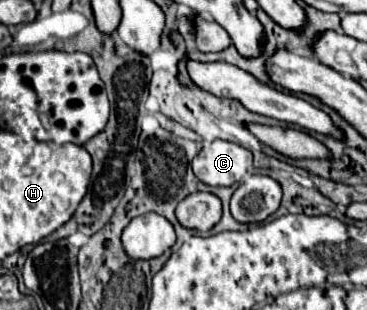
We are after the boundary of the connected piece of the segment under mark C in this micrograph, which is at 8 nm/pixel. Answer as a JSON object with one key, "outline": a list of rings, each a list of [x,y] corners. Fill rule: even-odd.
{"outline":[[[217,139],[199,151],[199,155],[191,161],[191,169],[205,185],[231,187],[241,181],[251,163],[253,155],[249,149]]]}

